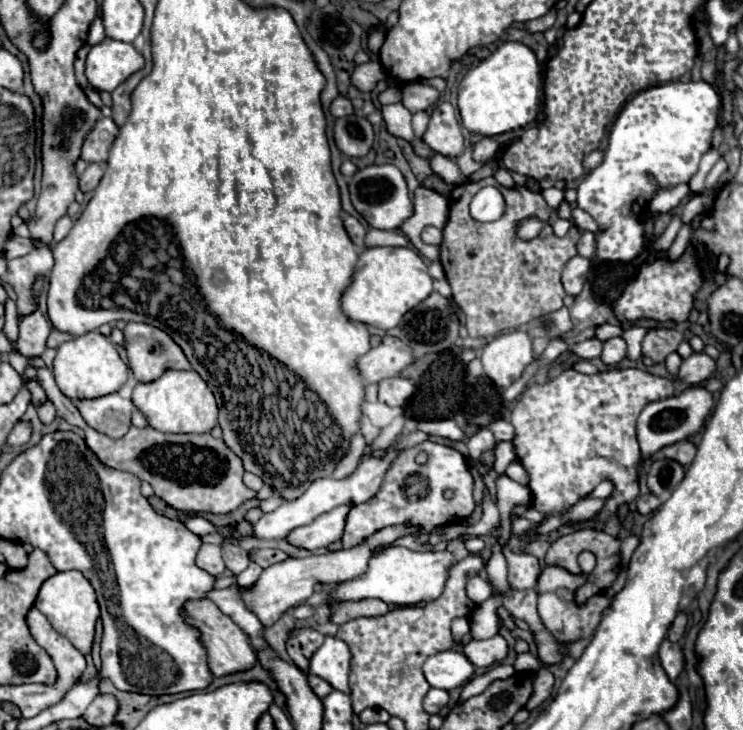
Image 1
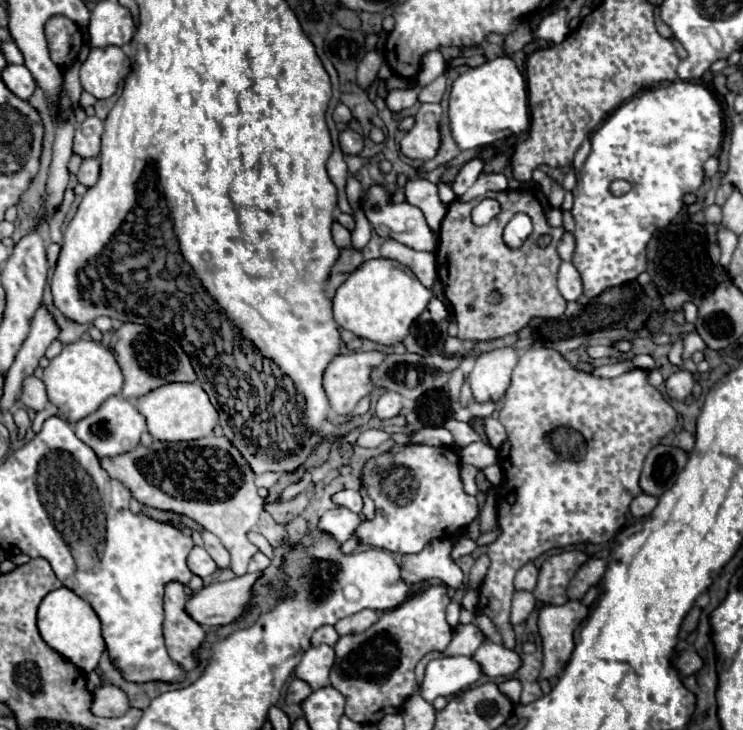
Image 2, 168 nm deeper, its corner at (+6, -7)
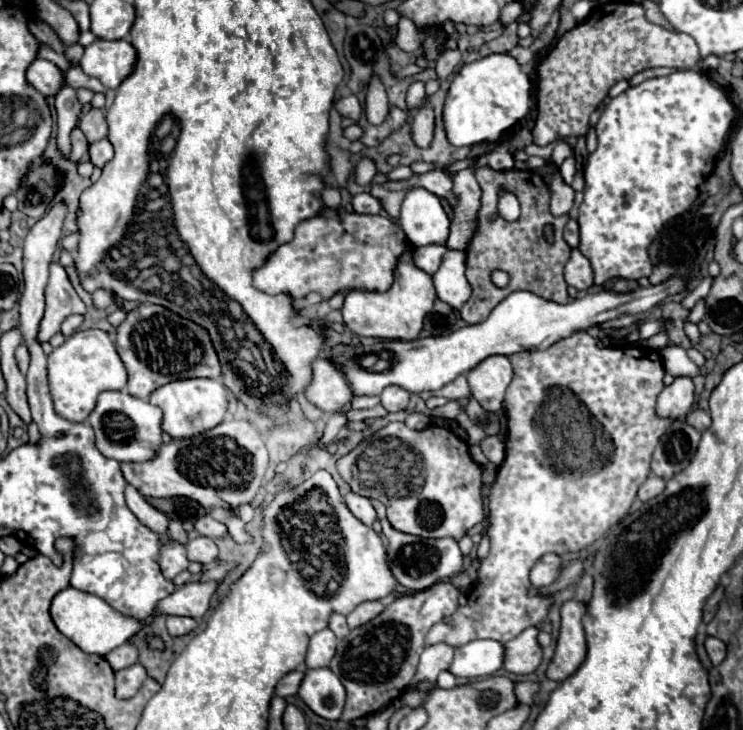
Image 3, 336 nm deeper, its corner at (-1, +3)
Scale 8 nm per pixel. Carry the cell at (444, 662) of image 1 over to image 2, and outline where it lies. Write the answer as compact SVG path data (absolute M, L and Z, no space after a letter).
M444 657L432 659L426 665L422 681L422 697L430 703L436 697L452 697L476 683L482 677L482 669L472 657Z

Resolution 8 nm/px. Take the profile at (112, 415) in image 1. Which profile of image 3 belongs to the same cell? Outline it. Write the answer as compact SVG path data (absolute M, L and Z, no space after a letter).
M125 389L101 393L87 421L95 431L97 449L105 457L115 459L115 461L129 461L129 463L151 461L163 443L161 439L163 411L145 399L131 397Z

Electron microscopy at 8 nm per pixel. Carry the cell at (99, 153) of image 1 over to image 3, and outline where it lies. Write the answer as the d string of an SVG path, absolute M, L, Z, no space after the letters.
M91 109L79 119L79 129L85 133L87 141L99 141L107 137L107 121L105 121L107 111L105 109Z

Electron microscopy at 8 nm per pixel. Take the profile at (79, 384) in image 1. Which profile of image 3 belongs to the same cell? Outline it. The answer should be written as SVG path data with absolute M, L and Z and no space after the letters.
M101 329L77 331L67 337L65 343L49 355L49 389L55 405L55 413L67 421L81 423L95 407L99 393L121 391L127 385L127 371L121 357L115 351L109 335Z

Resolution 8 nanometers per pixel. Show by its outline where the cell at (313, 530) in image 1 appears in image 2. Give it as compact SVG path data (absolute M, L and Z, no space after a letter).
M334 507L330 511L324 513L324 517L320 517L318 521L318 531L330 535L332 539L336 539L336 543L344 543L352 537L356 525L360 523L360 515L344 509L344 507Z

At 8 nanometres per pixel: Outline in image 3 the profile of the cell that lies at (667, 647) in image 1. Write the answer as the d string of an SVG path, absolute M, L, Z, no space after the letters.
M707 637L707 641L705 641L705 649L707 649L709 659L713 661L713 665L719 665L719 663L725 659L725 655L727 655L727 647L725 647L725 643L723 643L721 639L717 639L717 637Z

